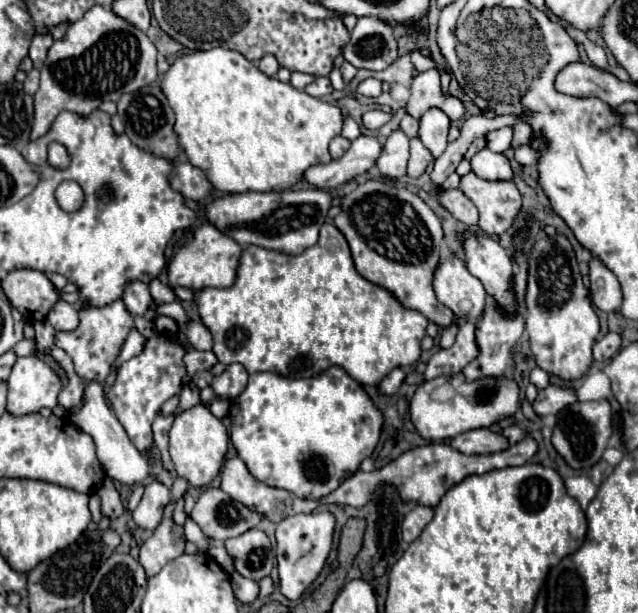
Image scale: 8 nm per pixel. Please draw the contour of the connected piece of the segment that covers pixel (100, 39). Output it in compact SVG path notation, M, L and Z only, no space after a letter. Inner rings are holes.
M96 5L86 11L86 15L76 21L72 27L68 27L66 35L58 41L48 51L46 63L40 69L40 87L34 95L34 105L36 105L36 115L34 115L34 125L32 125L32 135L30 139L38 139L48 131L52 121L60 111L72 111L80 115L88 115L94 111L102 101L118 101L122 93L136 91L140 87L150 85L158 77L156 73L156 47L148 39L148 35L122 17L118 17L112 9Z

